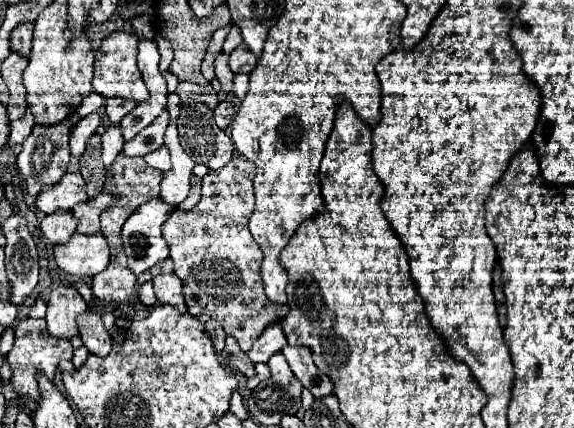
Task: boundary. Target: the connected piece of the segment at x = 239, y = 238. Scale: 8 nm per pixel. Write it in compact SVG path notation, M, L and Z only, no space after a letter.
M240 157L218 171L210 171L202 179L200 203L190 211L174 209L162 225L162 237L174 261L174 273L184 283L188 313L216 319L226 335L234 337L246 353L268 325L288 315L286 305L272 303L264 293L260 279L262 251L248 229L248 219L254 209L254 173L254 163Z

